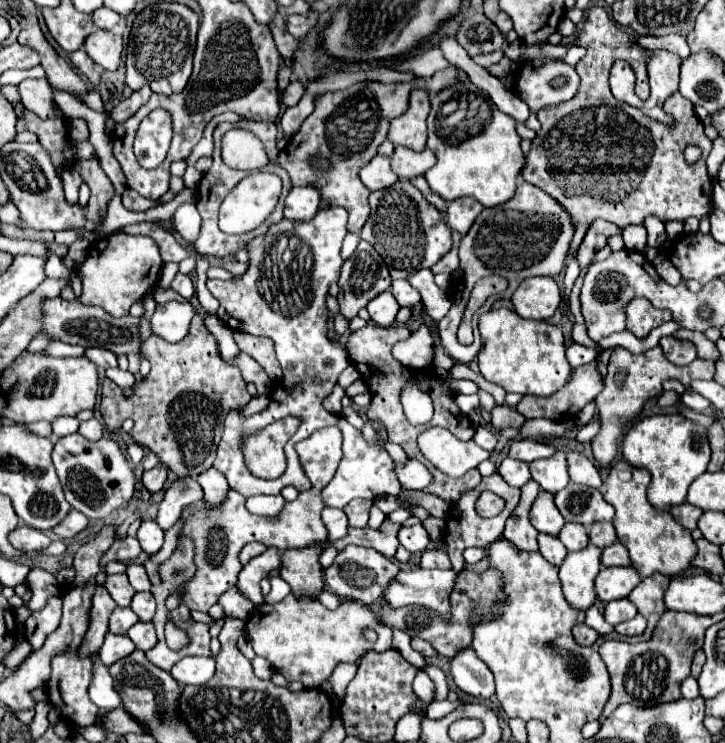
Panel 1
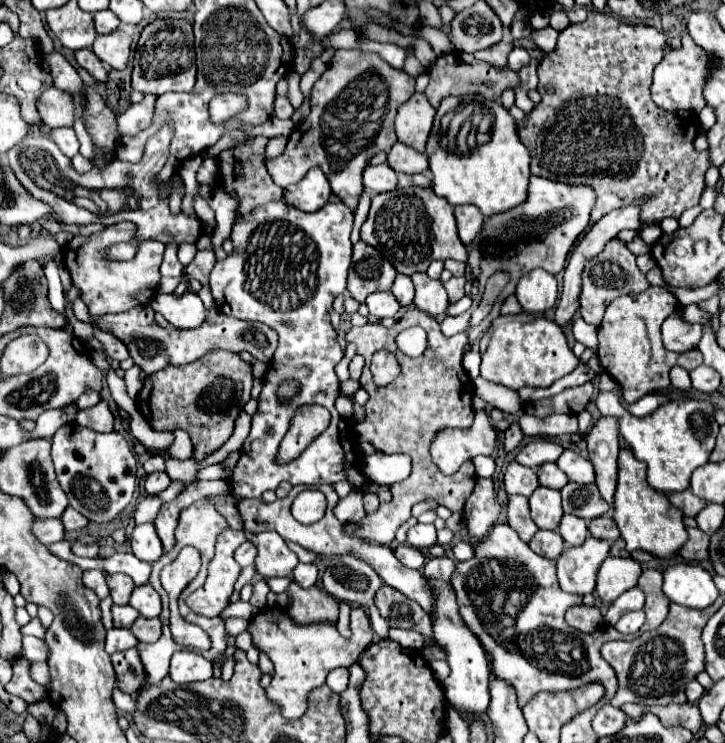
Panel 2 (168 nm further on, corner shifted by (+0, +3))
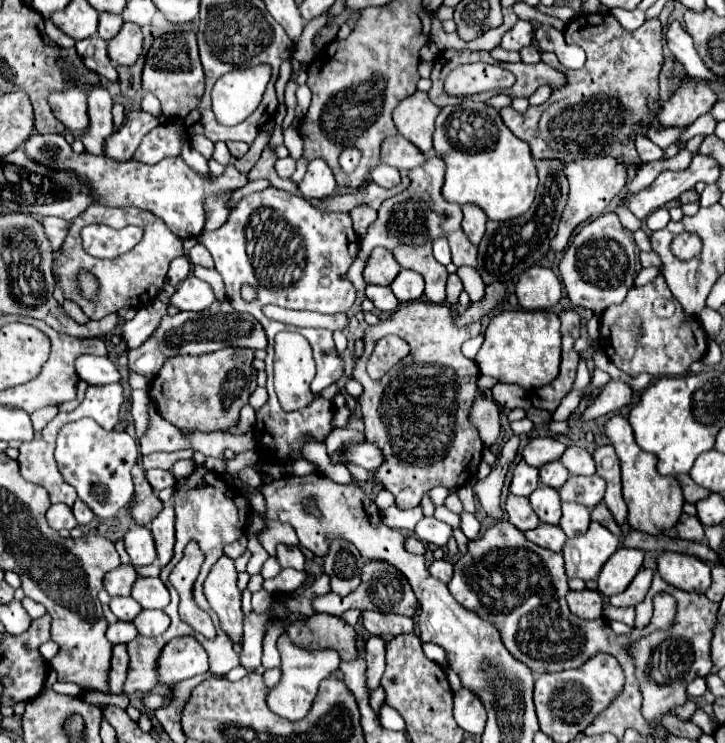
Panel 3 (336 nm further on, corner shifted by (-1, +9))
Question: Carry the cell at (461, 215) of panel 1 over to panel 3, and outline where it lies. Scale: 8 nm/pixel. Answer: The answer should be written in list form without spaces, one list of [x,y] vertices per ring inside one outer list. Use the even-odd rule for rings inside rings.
[[[464,204],[464,206],[462,206],[462,212],[464,212],[462,228],[464,228],[468,240],[470,240],[474,246],[478,246],[478,242],[480,242],[482,236],[484,236],[486,220],[488,220],[488,218],[486,218],[486,214],[484,214],[480,208],[476,208],[474,204]]]

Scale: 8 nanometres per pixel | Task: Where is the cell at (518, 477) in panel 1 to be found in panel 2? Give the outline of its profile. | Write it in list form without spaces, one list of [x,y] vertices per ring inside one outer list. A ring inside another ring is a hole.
[[[511,462],[505,472],[505,490],[509,496],[519,494],[519,496],[531,496],[535,488],[539,486],[535,470],[521,466],[519,462]]]

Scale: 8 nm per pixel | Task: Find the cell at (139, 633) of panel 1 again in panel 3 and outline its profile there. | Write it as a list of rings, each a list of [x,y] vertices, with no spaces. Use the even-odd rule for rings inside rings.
[[[142,610],[134,618],[134,626],[138,628],[140,636],[160,636],[168,630],[170,618],[164,610]]]

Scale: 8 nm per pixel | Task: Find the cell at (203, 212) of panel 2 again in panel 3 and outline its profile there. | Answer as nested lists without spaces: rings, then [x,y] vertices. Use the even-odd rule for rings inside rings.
[[[264,179],[256,180],[249,182],[246,186],[236,190],[234,194],[232,194],[232,198],[230,198],[230,202],[226,204],[228,206],[228,212],[236,206],[236,202],[240,200],[240,198],[244,198],[245,196],[248,196],[254,192],[261,191],[266,189],[268,186],[270,186],[270,182]]]

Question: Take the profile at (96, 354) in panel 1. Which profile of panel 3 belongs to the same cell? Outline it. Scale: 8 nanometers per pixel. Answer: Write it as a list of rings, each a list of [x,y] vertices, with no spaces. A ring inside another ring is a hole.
[[[152,300],[148,306],[140,308],[132,320],[124,322],[120,338],[126,344],[126,348],[134,350],[136,346],[140,346],[156,330],[156,326],[164,314],[166,314],[166,304]]]

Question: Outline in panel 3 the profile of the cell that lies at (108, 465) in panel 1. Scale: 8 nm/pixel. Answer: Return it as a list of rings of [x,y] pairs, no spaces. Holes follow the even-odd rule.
[[[92,418],[66,424],[58,432],[56,440],[56,462],[64,480],[76,488],[78,498],[98,518],[116,516],[132,498],[132,466],[138,462],[138,444],[126,432],[102,430]]]

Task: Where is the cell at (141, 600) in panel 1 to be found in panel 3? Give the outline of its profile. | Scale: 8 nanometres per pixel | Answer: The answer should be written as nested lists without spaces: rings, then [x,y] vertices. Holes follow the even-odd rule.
[[[138,578],[132,586],[132,598],[142,608],[154,608],[154,610],[164,610],[170,602],[168,588],[160,578]]]

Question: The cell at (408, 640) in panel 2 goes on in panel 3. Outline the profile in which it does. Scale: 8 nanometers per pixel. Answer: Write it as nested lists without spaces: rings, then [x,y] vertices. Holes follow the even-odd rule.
[[[364,612],[362,614],[364,628],[374,636],[398,636],[398,634],[412,634],[414,622],[412,618],[398,616],[398,614],[382,614],[382,612]]]

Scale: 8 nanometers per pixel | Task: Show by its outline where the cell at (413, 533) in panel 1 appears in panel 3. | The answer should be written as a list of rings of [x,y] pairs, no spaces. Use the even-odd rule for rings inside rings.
[[[434,516],[432,518],[422,518],[416,528],[414,528],[416,536],[422,540],[422,542],[428,542],[428,544],[436,544],[436,546],[446,546],[448,538],[452,536],[452,528],[440,520],[436,520]]]

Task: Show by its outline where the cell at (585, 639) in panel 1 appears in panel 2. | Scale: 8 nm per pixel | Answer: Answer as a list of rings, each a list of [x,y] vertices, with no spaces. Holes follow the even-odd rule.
[[[577,604],[577,606],[569,608],[565,612],[565,620],[569,626],[573,626],[585,634],[595,632],[603,624],[603,616],[601,616],[599,608],[597,606],[585,606],[585,604]]]

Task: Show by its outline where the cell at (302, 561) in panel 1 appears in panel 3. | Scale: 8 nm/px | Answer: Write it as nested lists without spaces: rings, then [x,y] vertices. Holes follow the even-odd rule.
[[[316,612],[304,622],[294,620],[288,626],[288,636],[304,648],[334,648],[342,660],[356,658],[356,632],[340,616]]]

